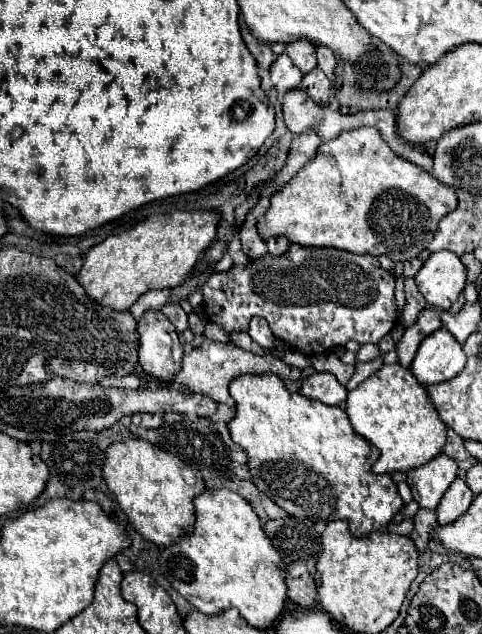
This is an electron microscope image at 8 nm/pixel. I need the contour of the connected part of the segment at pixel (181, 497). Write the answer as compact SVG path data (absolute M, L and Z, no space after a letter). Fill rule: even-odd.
M144 439L120 441L110 445L106 451L104 479L108 489L116 495L116 501L128 521L148 541L158 547L170 547L192 533L196 519L194 497L204 493L206 485L200 471L176 455L162 451Z

